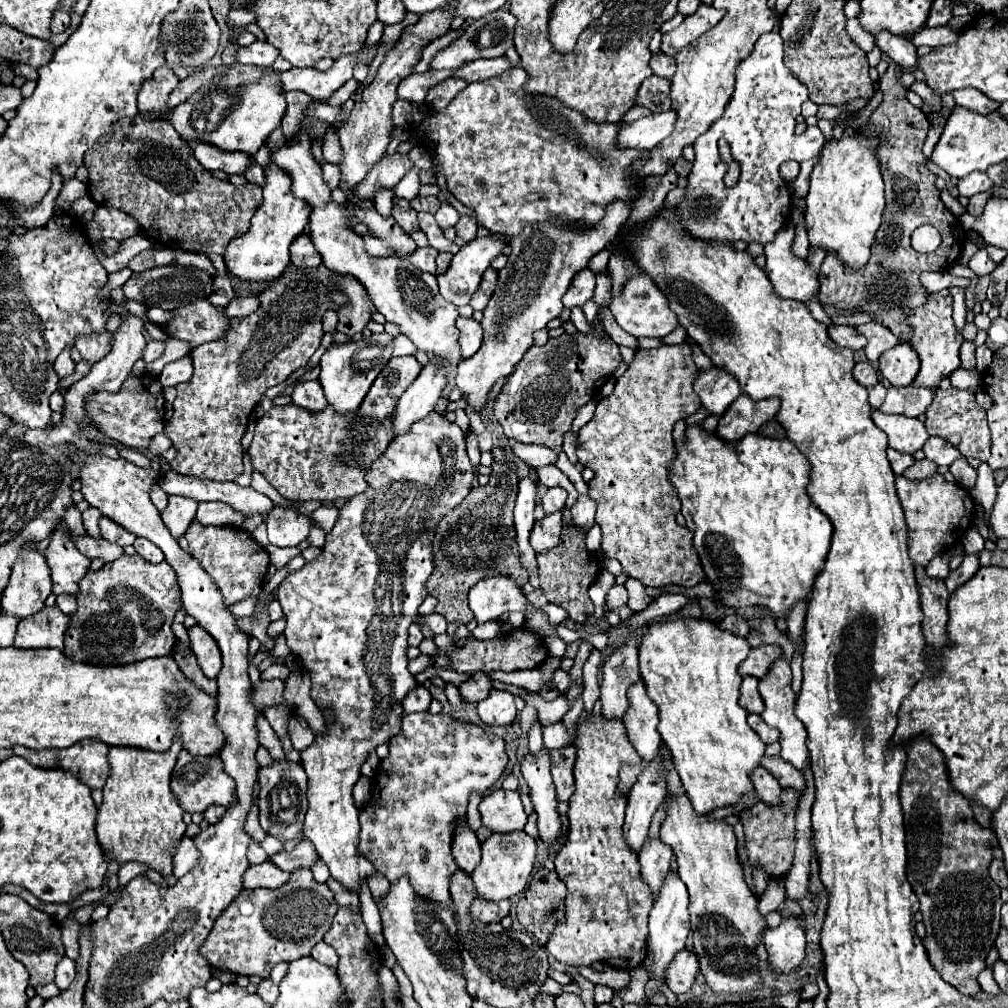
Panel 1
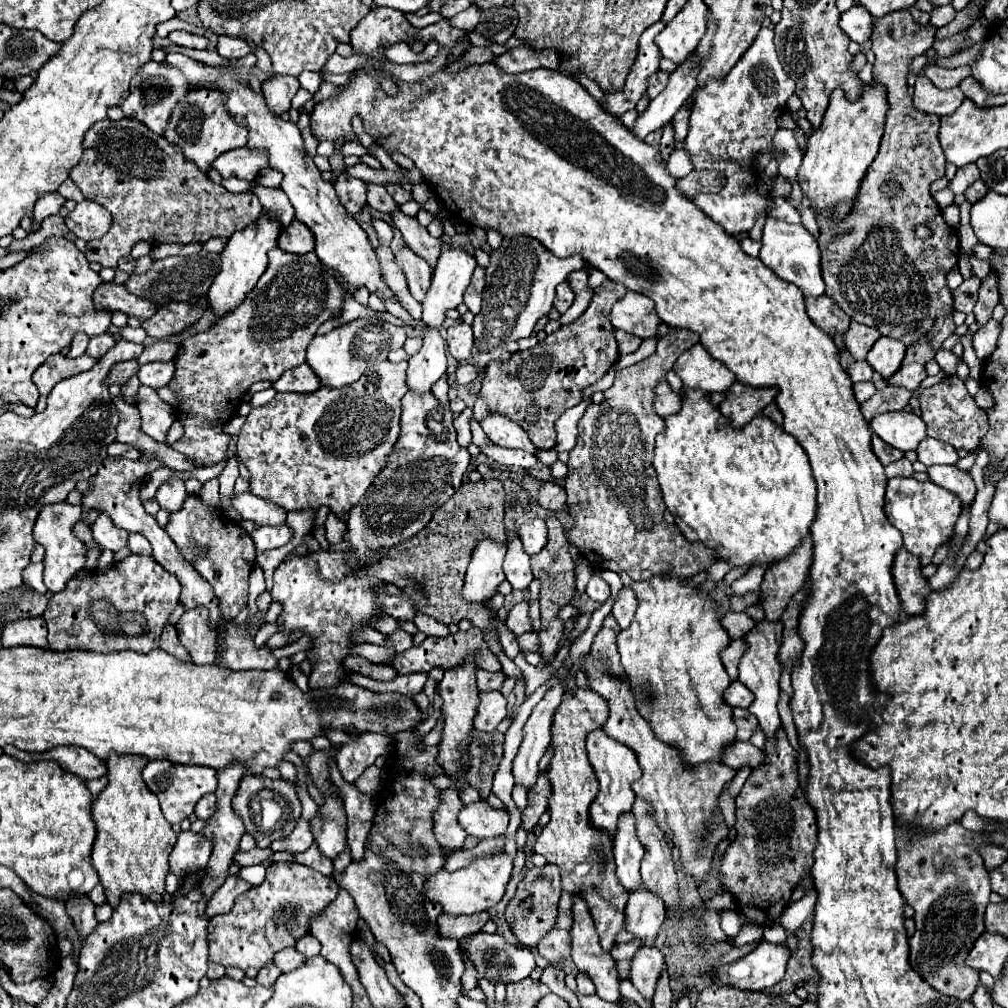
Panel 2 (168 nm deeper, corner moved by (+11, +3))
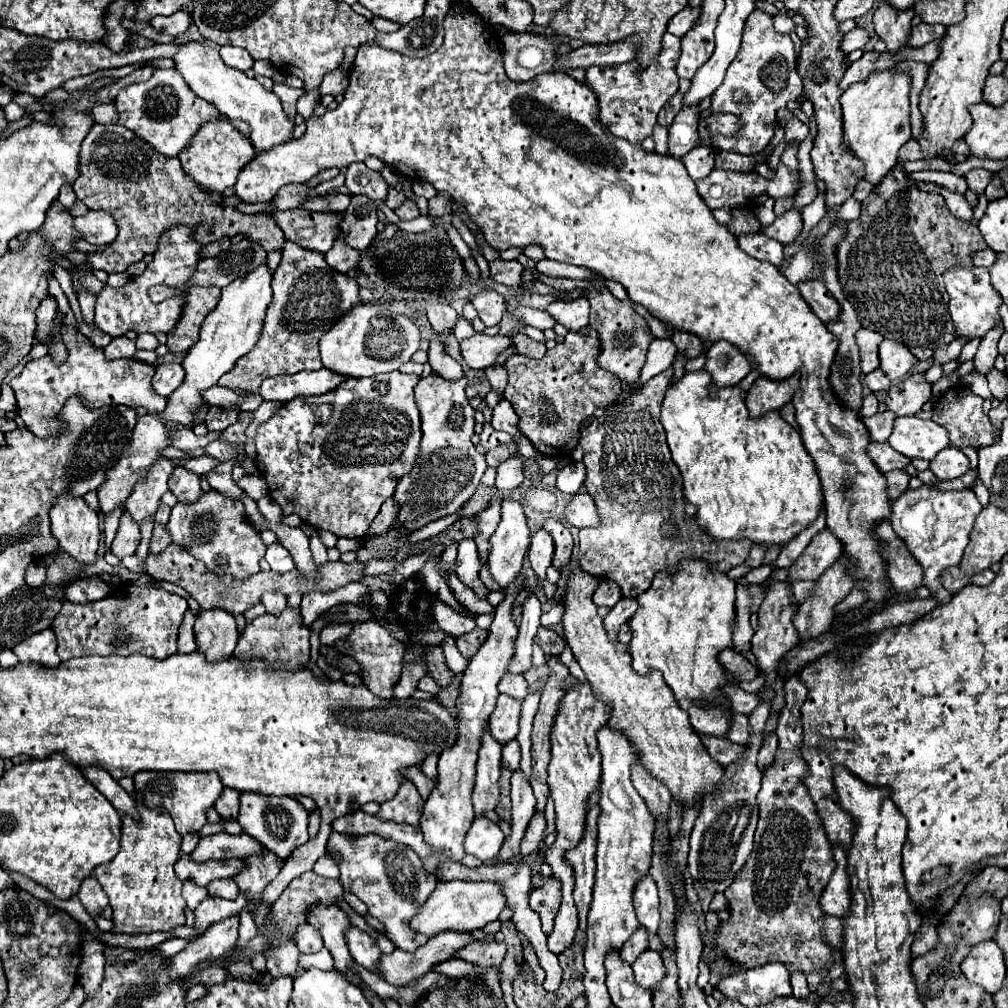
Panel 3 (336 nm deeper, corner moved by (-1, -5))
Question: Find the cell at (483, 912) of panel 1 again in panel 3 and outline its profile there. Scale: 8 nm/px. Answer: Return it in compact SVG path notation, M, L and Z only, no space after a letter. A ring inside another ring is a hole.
M435 935L435 939L429 939L425 945L415 949L413 953L395 949L391 955L381 955L377 961L377 971L381 979L385 979L391 985L405 985L415 975L425 975L431 971L433 965L447 961L453 957L455 951L471 943L471 935Z

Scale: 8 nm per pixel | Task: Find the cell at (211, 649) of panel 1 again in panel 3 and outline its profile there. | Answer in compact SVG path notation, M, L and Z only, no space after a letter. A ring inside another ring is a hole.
M223 609L199 611L195 621L197 649L207 655L211 663L231 657L237 645L239 631L235 617Z

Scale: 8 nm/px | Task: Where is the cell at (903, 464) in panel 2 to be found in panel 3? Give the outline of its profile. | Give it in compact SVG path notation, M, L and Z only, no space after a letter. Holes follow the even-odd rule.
M889 471L885 473L885 479L887 479L887 495L891 501L895 501L901 493L907 491L909 475L905 471Z

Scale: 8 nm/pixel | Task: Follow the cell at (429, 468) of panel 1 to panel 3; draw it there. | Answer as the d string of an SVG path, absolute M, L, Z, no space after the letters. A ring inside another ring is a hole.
M427 375L415 385L415 401L421 411L421 453L415 467L397 483L395 499L399 499L399 529L421 529L457 509L475 493L483 471L485 455L471 443L475 427L475 409L469 405L465 389L469 379L447 381L441 375Z

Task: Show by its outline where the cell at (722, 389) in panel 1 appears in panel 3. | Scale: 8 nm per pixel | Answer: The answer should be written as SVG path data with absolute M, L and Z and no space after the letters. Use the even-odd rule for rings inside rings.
M723 339L709 347L707 357L709 359L705 363L705 371L709 371L711 379L713 379L711 395L719 387L739 385L739 381L751 371L751 365L749 365L747 357L735 345L731 345Z

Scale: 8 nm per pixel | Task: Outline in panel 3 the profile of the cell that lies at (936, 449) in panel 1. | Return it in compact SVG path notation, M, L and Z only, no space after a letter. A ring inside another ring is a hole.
M947 447L937 453L937 457L931 461L929 469L935 473L937 479L949 481L949 479L957 479L957 477L965 475L971 467L969 467L969 459L965 457L965 453L961 449Z

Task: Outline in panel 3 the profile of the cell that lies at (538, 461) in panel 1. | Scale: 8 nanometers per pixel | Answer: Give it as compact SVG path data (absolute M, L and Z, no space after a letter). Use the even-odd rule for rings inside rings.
M501 399L501 401L493 407L493 411L495 411L495 413L493 413L493 421L491 421L493 429L505 431L505 433L509 433L509 435L521 435L519 429L517 429L517 423L519 423L517 413L513 411L513 407L511 407L511 403L509 403L507 399Z

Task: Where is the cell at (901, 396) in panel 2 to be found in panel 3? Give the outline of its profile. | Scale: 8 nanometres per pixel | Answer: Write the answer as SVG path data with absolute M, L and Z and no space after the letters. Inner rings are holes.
M891 411L877 413L873 417L863 419L863 423L869 431L869 439L875 441L875 443L885 443L887 441L887 437L891 435L891 429L893 429L893 421L895 421L895 415L891 415Z

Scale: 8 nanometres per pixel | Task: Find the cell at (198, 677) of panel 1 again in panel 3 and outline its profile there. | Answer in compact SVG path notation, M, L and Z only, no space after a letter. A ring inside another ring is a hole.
M189 609L185 613L185 617L183 617L181 627L179 627L179 641L177 641L177 645L179 645L179 651L181 653L191 653L191 651L197 649L195 635L193 635L193 623L195 623L195 615Z

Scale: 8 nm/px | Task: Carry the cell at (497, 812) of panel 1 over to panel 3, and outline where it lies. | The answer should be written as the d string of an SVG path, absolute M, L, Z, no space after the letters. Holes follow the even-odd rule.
M479 817L473 821L463 843L465 853L475 855L483 863L489 863L499 853L501 845L503 845L501 829L487 817Z

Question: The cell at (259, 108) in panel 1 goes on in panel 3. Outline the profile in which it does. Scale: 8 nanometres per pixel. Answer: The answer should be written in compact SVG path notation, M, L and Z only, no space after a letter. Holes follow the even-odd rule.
M225 119L219 123L207 123L207 127L201 127L197 131L195 143L179 155L179 161L183 163L183 171L199 185L199 189L207 193L223 193L227 187L233 187L237 181L239 171L255 157L255 149L249 139L243 139L235 127L231 127Z

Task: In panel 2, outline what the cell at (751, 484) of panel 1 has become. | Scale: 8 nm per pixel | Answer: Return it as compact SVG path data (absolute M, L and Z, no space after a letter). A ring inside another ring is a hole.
M685 391L681 411L665 417L665 431L657 435L655 443L653 469L665 505L675 509L675 525L679 531L687 539L697 539L705 547L711 547L717 559L727 561L731 567L743 567L747 563L751 563L749 567L771 567L779 563L809 535L809 527L817 517L817 489L809 459L799 443L763 415L757 415L741 429L731 427L703 391Z

